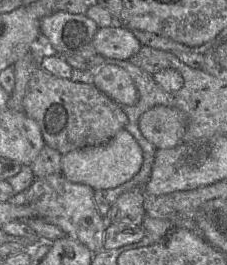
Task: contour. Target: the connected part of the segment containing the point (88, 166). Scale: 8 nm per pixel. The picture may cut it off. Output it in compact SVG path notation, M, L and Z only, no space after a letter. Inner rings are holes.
M121 129L108 143L75 149L61 157L61 172L71 182L85 184L94 190L115 188L137 174L143 163L143 153L135 138Z

